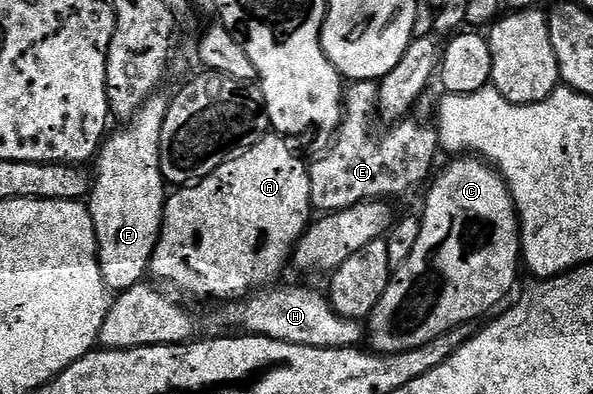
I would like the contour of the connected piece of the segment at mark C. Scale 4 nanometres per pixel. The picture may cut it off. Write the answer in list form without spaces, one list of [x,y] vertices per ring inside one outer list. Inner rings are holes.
[[[458,157],[450,162],[454,163],[448,164],[442,172],[439,170],[437,172],[437,175],[439,174],[438,180],[436,180],[436,175],[433,182],[429,184],[429,187],[431,187],[430,192],[426,195],[426,212],[421,212],[420,215],[422,221],[420,238],[416,241],[416,249],[412,249],[412,257],[408,257],[408,261],[404,261],[404,265],[391,274],[390,284],[384,293],[384,297],[380,297],[376,309],[370,314],[368,320],[368,343],[370,339],[371,344],[369,343],[369,346],[377,354],[391,355],[408,349],[416,349],[420,345],[432,341],[432,337],[440,337],[440,333],[448,333],[448,329],[456,329],[457,327],[473,324],[475,322],[473,319],[478,319],[481,315],[488,314],[513,289],[514,282],[518,279],[518,267],[520,271],[520,260],[522,258],[522,229],[518,222],[518,211],[514,208],[514,198],[510,195],[506,180],[489,163],[477,157]]]

